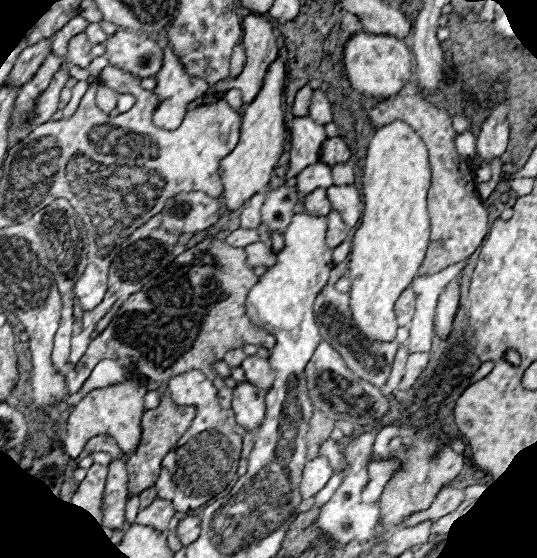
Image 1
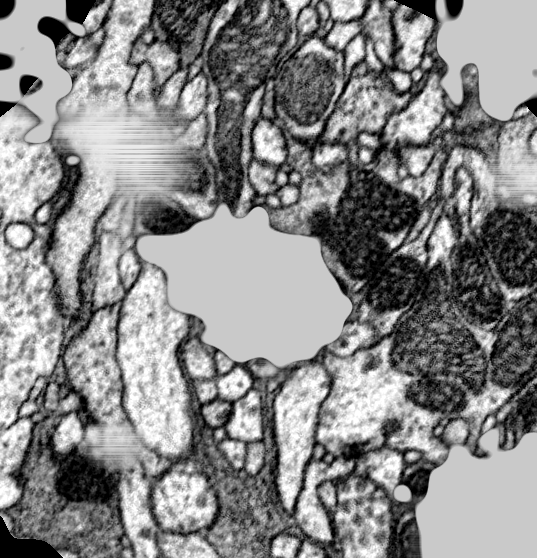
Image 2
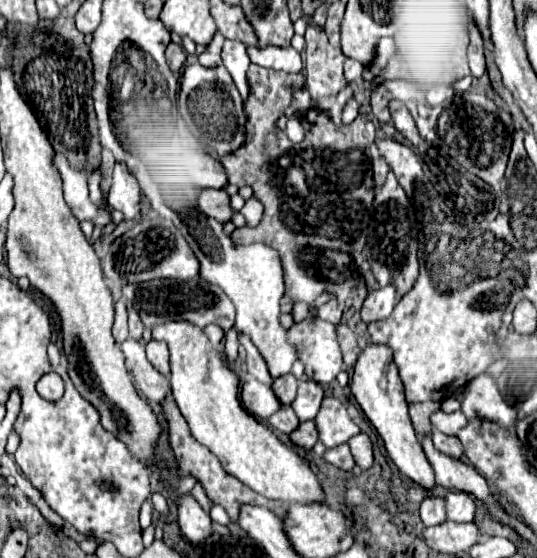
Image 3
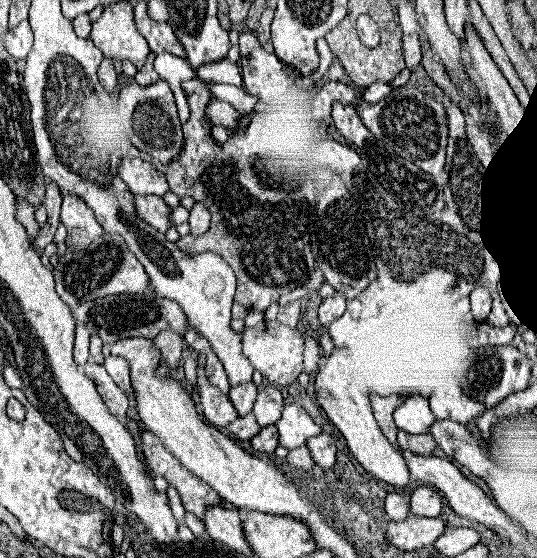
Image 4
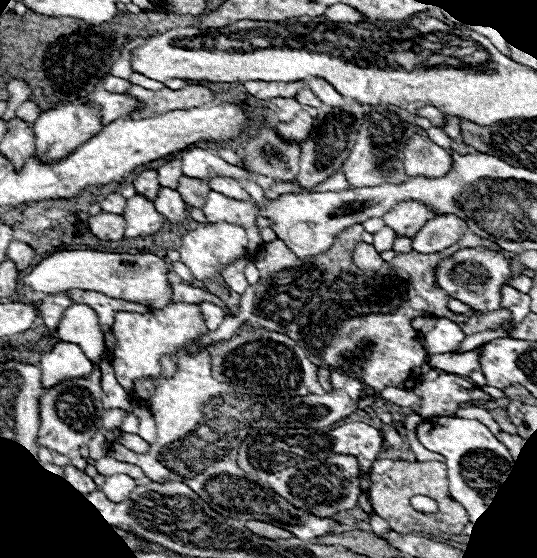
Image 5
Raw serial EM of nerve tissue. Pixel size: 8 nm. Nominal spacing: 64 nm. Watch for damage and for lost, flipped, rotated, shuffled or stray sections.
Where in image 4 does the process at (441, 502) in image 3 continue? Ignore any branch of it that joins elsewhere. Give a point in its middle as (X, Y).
(398, 506)

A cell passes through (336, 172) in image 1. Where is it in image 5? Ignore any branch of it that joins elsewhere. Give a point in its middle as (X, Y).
(167, 176)

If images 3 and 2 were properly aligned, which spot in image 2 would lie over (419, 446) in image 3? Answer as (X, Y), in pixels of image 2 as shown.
(301, 482)

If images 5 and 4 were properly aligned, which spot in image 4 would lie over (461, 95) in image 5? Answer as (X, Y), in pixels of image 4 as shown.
(8, 233)

